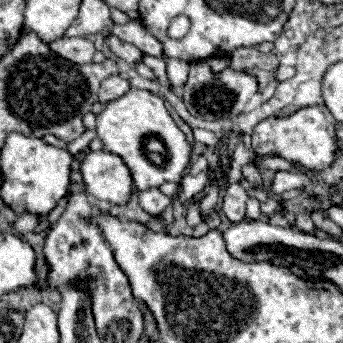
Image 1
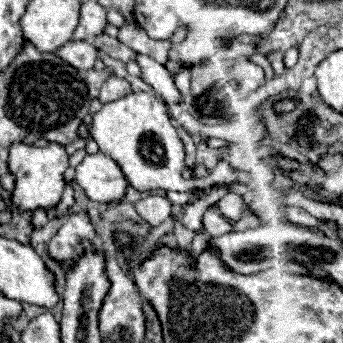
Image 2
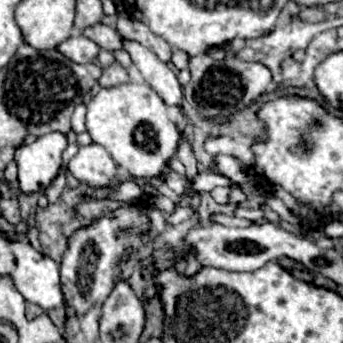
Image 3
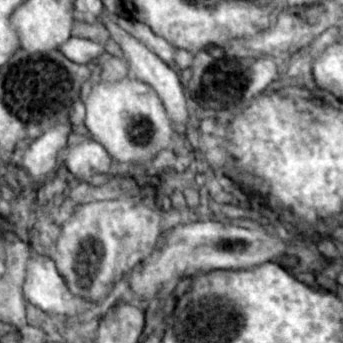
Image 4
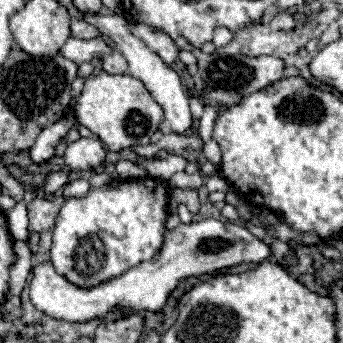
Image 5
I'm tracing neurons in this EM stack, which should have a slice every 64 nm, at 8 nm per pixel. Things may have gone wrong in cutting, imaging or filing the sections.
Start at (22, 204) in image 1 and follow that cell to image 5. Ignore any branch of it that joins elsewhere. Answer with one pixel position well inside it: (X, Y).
(43, 151)

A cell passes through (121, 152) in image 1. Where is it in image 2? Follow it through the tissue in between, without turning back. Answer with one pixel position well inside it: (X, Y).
(136, 131)

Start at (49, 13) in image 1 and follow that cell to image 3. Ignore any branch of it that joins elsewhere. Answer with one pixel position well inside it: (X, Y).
(47, 18)

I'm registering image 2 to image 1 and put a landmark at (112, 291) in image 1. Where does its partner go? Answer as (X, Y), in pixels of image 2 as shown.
(114, 297)

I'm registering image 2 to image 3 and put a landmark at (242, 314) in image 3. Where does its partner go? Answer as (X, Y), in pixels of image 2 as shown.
(244, 320)

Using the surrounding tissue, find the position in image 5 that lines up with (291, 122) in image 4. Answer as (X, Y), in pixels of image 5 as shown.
(291, 122)

